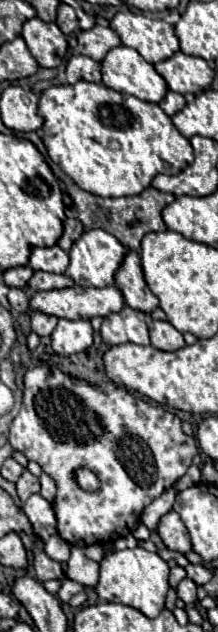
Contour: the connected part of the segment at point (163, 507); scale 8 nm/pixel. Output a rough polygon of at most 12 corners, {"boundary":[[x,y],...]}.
{"boundary":[[168,489],[152,501],[142,523],[156,533],[162,515],[172,511],[176,489]]}

